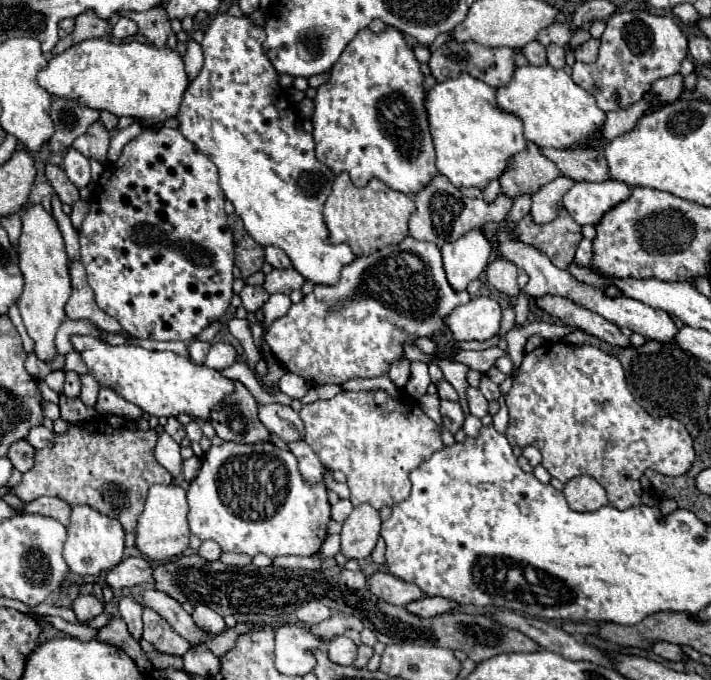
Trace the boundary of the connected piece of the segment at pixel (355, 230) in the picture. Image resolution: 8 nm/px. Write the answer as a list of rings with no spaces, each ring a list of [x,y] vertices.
[[[342,172],[334,178],[332,194],[324,206],[324,222],[330,230],[332,244],[348,242],[356,256],[370,256],[388,244],[400,244],[408,236],[408,218],[414,208],[412,198],[388,188],[384,182],[374,178],[364,188],[356,188],[350,176]]]

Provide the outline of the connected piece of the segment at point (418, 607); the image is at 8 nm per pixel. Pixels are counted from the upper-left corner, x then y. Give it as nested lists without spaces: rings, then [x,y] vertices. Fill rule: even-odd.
[[[432,596],[432,598],[422,598],[418,602],[406,604],[406,610],[416,614],[416,616],[422,616],[422,618],[432,618],[432,616],[438,616],[438,614],[454,610],[456,606],[458,604],[452,602],[452,600],[446,600],[446,598],[440,598],[440,596]]]

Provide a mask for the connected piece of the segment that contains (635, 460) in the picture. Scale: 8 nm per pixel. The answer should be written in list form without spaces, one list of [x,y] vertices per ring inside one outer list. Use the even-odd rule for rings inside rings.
[[[544,342],[536,350],[528,352],[506,396],[506,406],[510,412],[506,438],[512,446],[536,446],[542,454],[542,466],[552,474],[552,478],[558,478],[564,484],[580,474],[592,476],[600,482],[610,504],[618,510],[640,504],[640,476],[644,470],[652,468],[670,476],[680,476],[694,462],[694,448],[686,428],[682,428],[682,424],[678,424],[672,416],[652,418],[640,404],[636,404],[618,358],[594,346]]]

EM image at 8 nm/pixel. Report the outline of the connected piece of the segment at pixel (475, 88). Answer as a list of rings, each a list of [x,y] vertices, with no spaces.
[[[460,74],[458,78],[450,78],[446,82],[436,84],[428,94],[426,94],[426,110],[428,110],[428,122],[430,122],[430,132],[434,138],[436,146],[436,166],[438,172],[444,174],[456,188],[478,188],[484,190],[490,180],[498,180],[514,154],[526,150],[526,138],[522,134],[522,120],[516,114],[504,112],[498,108],[496,102],[496,90],[482,80],[472,78],[470,74]]]

